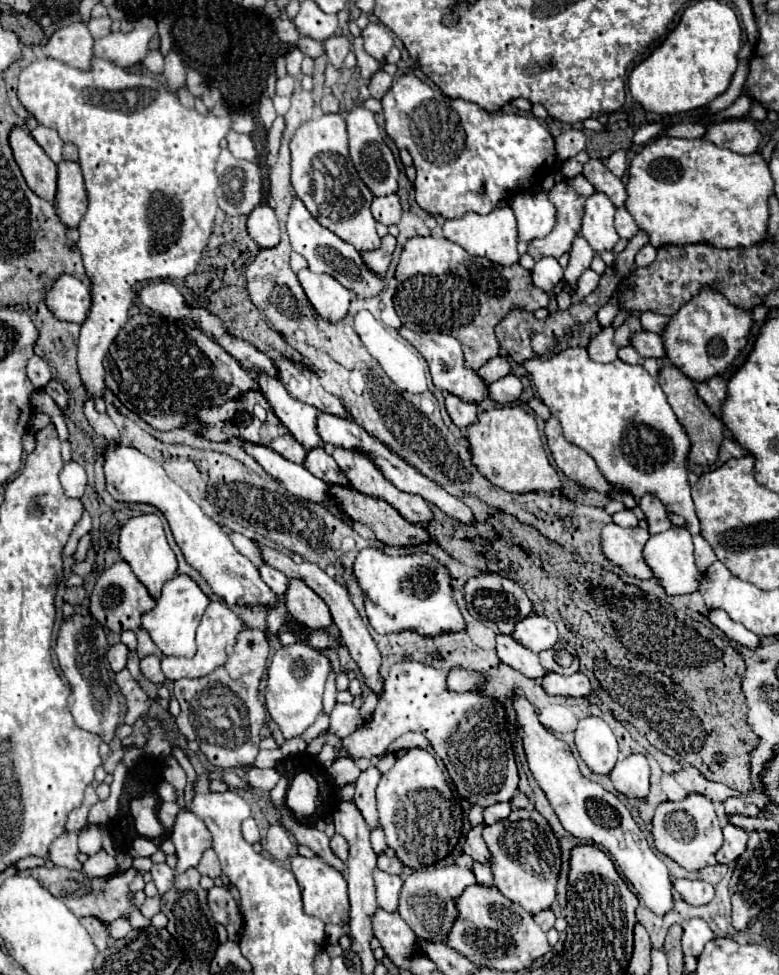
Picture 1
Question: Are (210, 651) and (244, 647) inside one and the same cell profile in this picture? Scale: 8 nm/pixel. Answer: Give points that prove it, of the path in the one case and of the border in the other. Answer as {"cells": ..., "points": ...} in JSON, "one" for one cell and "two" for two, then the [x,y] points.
{"cells":"two","points":[[172,683],[183,678],[202,678],[215,670],[215,668],[223,665],[226,660],[226,647],[232,645],[236,641],[237,634],[246,627]]}

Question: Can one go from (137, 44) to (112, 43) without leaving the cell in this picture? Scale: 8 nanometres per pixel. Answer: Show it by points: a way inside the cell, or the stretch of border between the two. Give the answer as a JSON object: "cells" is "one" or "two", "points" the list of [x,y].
{"cells":"one","points":[[125,45]]}

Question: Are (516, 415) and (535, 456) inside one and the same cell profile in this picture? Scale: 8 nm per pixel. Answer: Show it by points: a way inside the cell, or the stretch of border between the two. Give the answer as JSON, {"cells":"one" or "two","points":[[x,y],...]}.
{"cells":"one","points":[[530,434]]}

